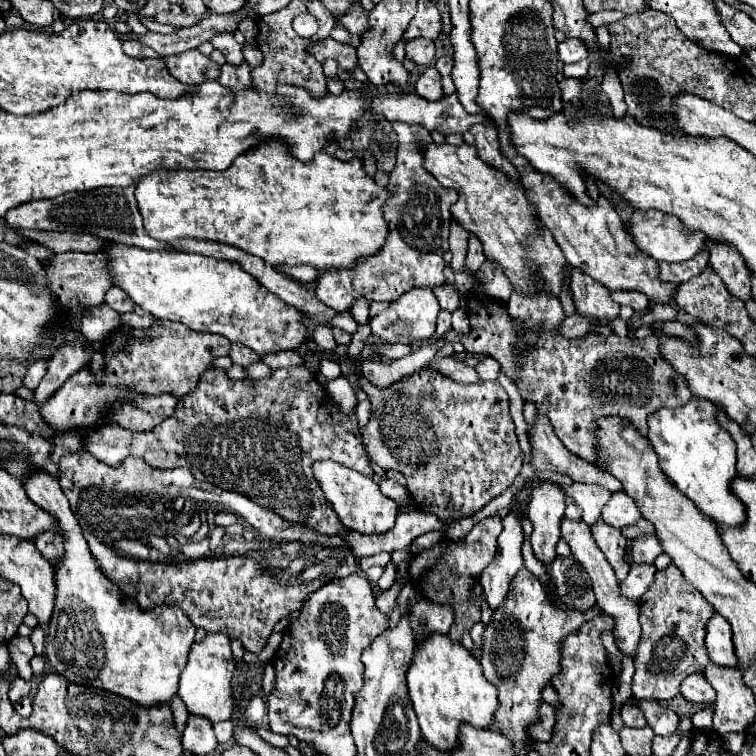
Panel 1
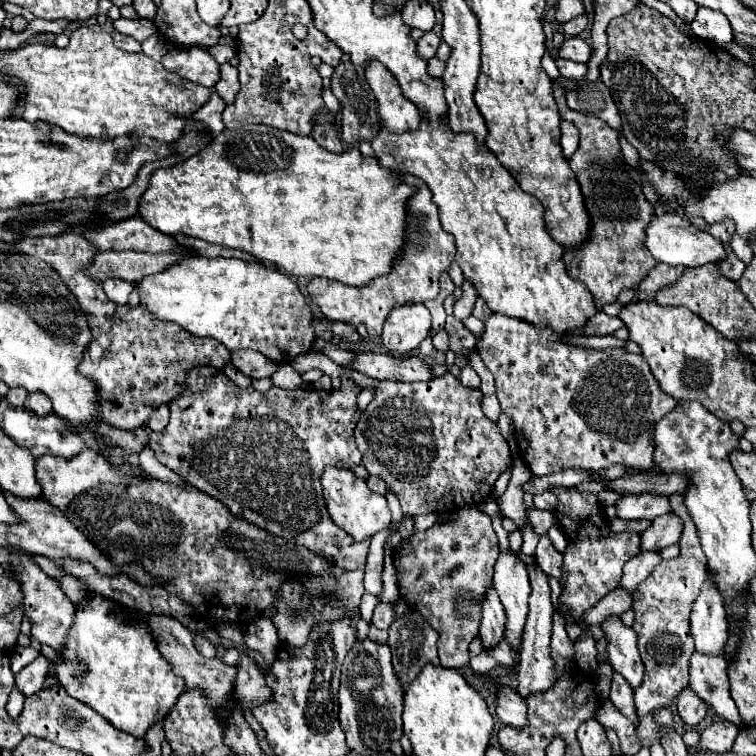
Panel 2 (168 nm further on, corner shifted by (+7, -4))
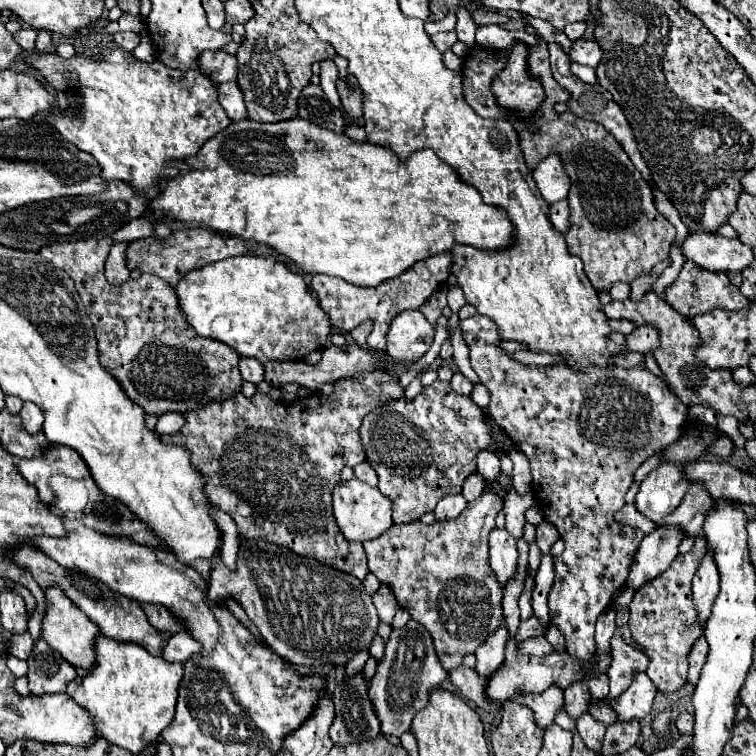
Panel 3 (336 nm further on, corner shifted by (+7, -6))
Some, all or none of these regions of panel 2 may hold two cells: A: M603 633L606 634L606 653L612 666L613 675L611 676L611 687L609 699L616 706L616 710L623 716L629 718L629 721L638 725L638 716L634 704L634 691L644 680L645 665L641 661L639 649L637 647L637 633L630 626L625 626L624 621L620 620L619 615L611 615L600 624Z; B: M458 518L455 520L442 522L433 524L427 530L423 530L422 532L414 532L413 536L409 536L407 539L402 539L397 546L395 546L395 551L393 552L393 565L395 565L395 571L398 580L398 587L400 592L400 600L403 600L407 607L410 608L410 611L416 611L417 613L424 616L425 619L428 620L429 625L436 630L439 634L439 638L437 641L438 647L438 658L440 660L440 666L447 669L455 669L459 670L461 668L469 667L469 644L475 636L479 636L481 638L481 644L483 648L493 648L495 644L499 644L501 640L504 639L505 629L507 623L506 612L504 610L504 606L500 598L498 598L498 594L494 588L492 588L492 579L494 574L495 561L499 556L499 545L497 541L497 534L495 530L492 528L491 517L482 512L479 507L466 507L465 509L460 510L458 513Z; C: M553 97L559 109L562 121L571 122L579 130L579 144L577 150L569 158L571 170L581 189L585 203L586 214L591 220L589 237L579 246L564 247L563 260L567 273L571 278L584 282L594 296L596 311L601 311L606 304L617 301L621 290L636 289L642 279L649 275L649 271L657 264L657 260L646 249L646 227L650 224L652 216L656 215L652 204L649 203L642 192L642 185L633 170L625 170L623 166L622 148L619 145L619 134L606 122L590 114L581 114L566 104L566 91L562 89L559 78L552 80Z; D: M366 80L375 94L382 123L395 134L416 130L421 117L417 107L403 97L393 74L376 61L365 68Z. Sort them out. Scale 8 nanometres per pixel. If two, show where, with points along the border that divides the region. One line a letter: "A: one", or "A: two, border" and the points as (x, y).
A: two, border (614, 672), (617, 671), (634, 690)
B: two, border (491, 587), (485, 592), (481, 603), (481, 619), (478, 634)
C: one
D: one

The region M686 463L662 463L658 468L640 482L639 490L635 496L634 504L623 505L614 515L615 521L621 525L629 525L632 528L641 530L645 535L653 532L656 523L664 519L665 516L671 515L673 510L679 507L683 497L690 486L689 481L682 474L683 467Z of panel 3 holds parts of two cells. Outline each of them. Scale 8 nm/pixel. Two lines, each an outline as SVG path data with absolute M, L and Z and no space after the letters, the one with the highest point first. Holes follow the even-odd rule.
M662 463L640 482L634 505L646 519L658 523L679 507L690 486L682 474L686 463Z
M634 504L623 505L614 515L615 521L621 525L629 525L632 528L641 530L645 535L653 532L656 522L646 519L645 516L638 512Z

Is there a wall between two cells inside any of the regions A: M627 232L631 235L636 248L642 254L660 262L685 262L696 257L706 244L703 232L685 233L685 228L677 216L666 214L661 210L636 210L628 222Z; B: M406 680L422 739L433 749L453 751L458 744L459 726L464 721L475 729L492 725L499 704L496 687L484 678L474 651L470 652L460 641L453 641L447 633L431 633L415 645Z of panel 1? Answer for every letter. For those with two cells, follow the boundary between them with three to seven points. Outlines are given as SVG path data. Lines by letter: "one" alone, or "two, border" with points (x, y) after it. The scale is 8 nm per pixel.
A: one
B: one

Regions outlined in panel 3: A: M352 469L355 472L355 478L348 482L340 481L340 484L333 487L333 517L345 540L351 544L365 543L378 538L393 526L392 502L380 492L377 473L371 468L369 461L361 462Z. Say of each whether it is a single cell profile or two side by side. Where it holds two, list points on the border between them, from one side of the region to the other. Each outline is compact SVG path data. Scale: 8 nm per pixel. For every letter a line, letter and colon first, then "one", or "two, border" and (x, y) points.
A: two, border (355, 478), (366, 483), (377, 487)

